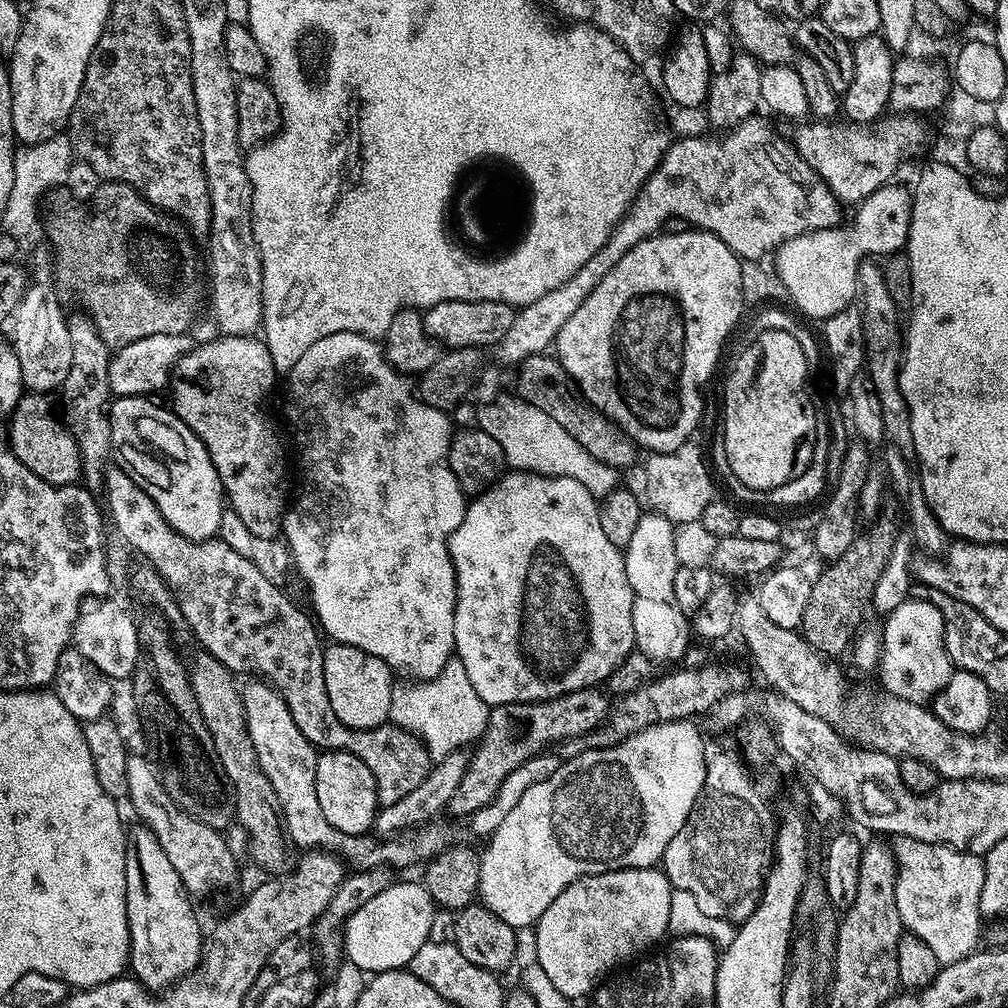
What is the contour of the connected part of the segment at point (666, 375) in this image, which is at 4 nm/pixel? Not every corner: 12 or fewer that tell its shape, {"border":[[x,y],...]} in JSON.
{"border":[[714,234],[638,242],[554,355],[645,453],[693,439],[745,311]]}

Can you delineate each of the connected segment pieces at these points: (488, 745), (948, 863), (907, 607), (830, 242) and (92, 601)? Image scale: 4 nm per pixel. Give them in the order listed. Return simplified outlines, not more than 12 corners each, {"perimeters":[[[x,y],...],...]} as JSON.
{"perimeters":[[[599,687],[495,705],[447,815],[472,817],[522,762],[603,724]],[[897,839],[905,929],[942,966],[980,940],[983,859]],[[909,598],[882,622],[880,684],[927,705],[950,682],[942,610]],[[885,184],[852,225],[776,250],[787,297],[822,322],[851,307],[858,269],[907,247],[912,192]],[[112,598],[80,604],[72,646],[111,681],[129,679],[138,627]]]}

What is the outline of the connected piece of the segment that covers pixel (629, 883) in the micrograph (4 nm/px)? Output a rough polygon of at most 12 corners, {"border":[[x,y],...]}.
{"border":[[656,866],[575,880],[534,925],[535,963],[587,997],[666,936]]}

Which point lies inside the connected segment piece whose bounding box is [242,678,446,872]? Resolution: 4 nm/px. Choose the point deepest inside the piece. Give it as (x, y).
(288, 759)

